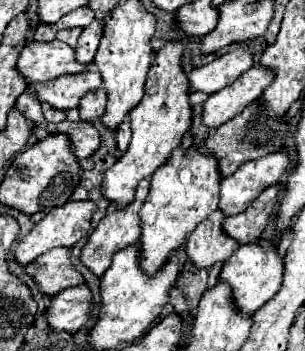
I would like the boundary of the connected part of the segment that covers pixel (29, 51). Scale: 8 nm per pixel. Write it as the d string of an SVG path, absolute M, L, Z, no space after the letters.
M60 40L28 42L20 52L16 68L26 82L46 82L64 74L80 74L90 66L76 60L76 50Z

